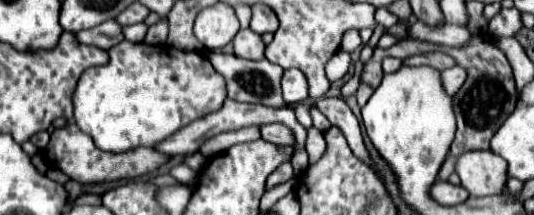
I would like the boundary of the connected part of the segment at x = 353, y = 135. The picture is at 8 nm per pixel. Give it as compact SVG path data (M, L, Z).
M318 98L316 100L316 108L330 120L332 126L338 126L342 130L342 134L346 136L352 152L356 154L358 160L362 160L366 166L370 166L372 170L374 168L374 162L364 146L364 138L362 138L362 132L360 132L360 124L358 124L358 118L352 114L352 110L348 108L348 104L342 100L342 98Z

